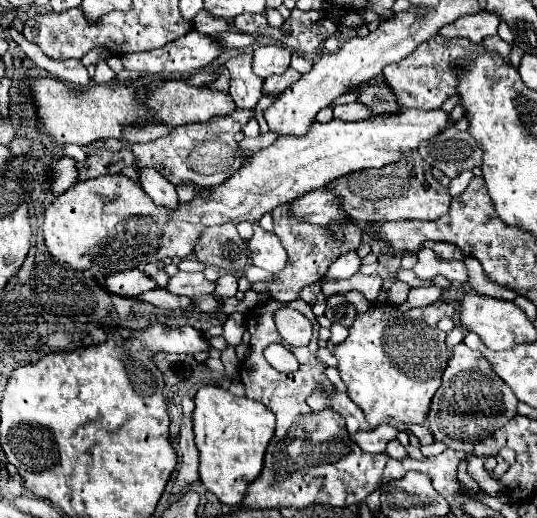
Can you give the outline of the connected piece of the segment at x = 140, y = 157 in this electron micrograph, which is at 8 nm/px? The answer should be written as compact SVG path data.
M236 109L234 113L226 117L214 117L212 121L206 123L194 123L194 125L182 125L174 127L166 137L160 137L150 143L130 143L124 139L98 139L90 147L86 147L86 155L92 155L94 151L108 149L108 151L122 151L130 149L134 153L136 165L138 167L156 167L162 175L170 177L174 185L182 181L192 181L196 185L220 185L226 181L234 171L242 167L242 155L240 147L234 139L238 131L254 117L254 109Z

